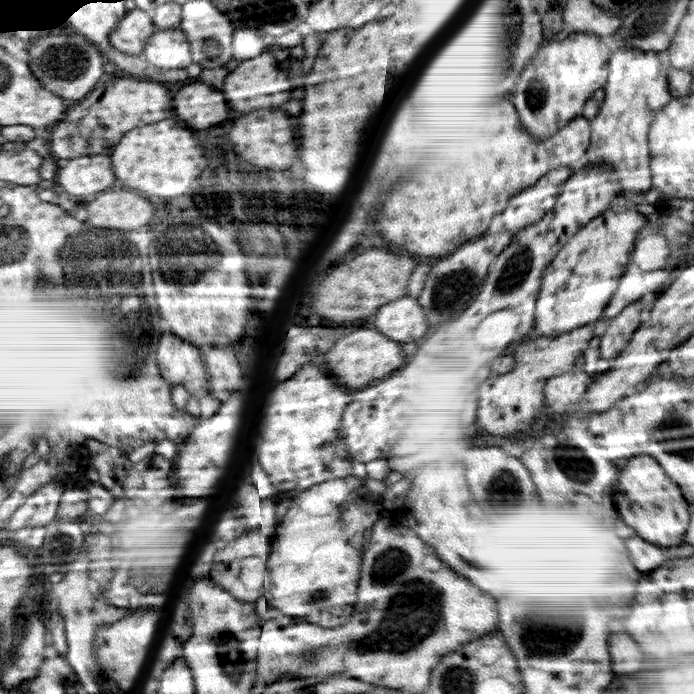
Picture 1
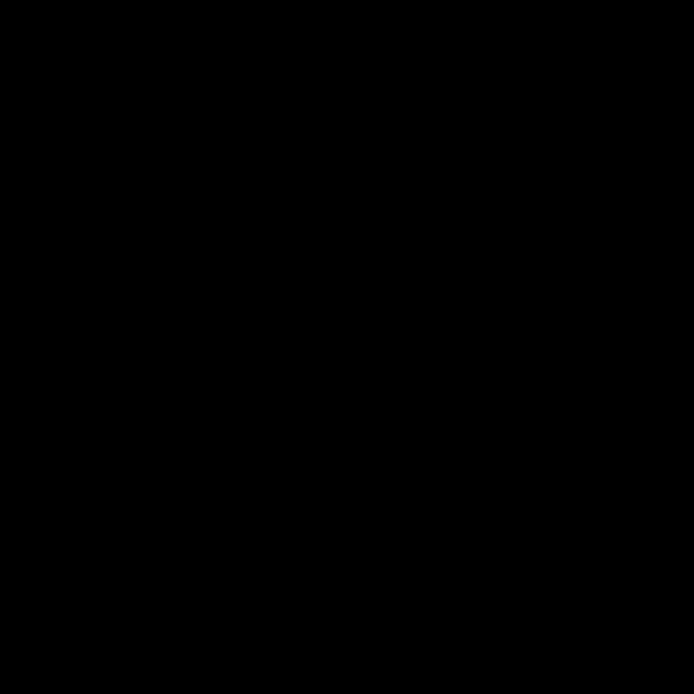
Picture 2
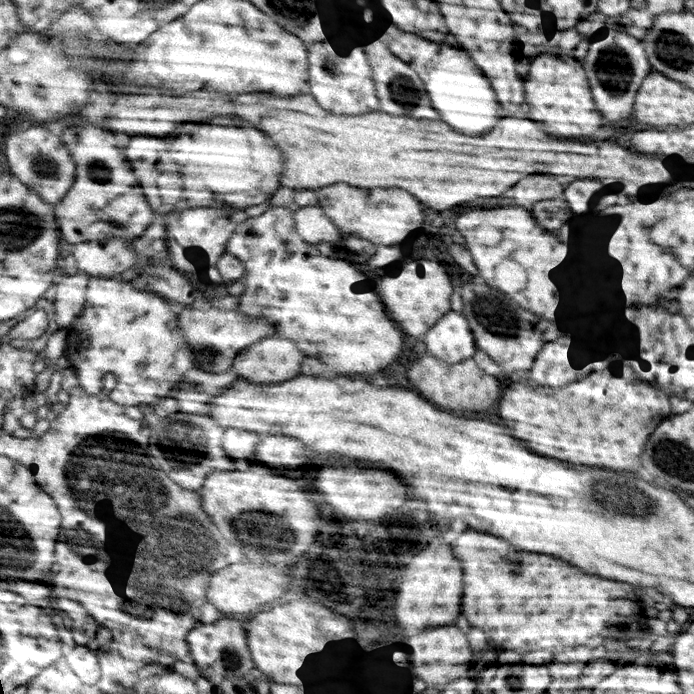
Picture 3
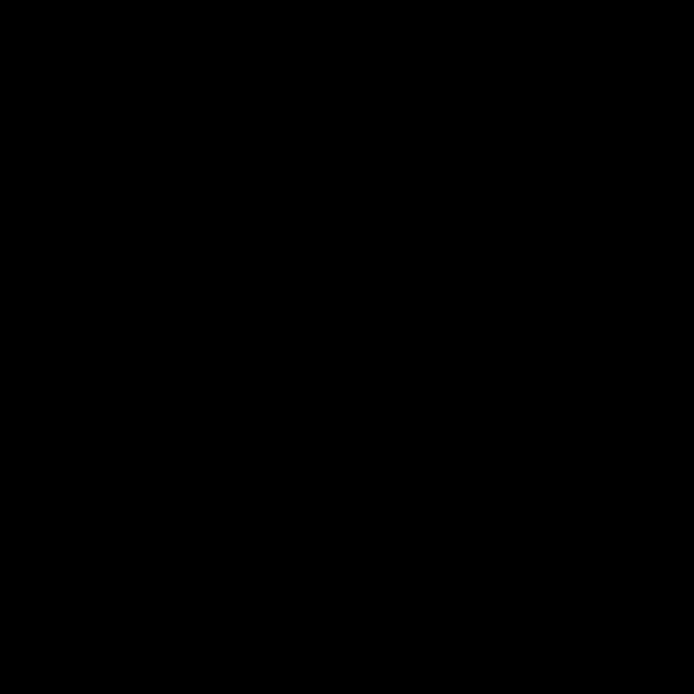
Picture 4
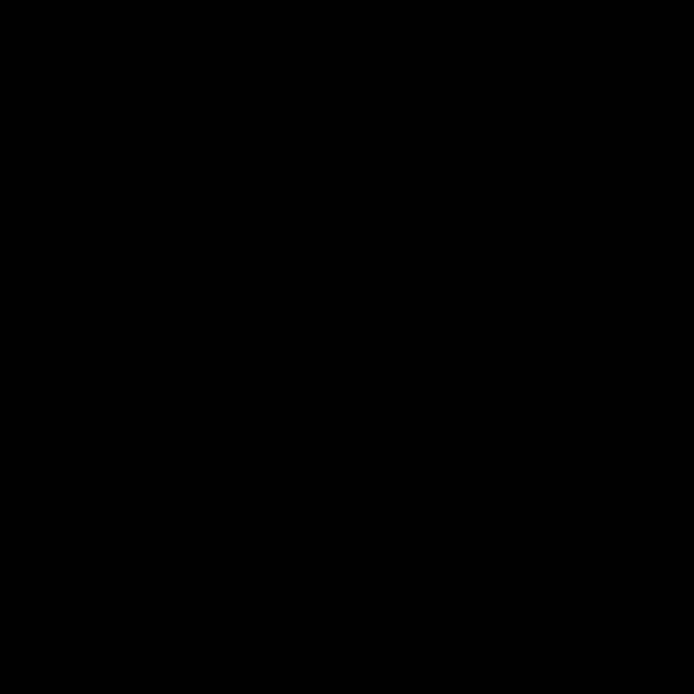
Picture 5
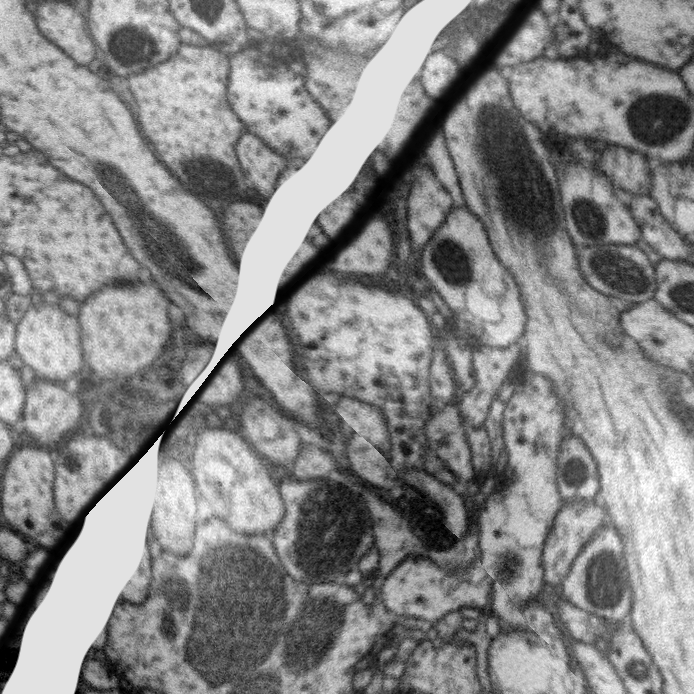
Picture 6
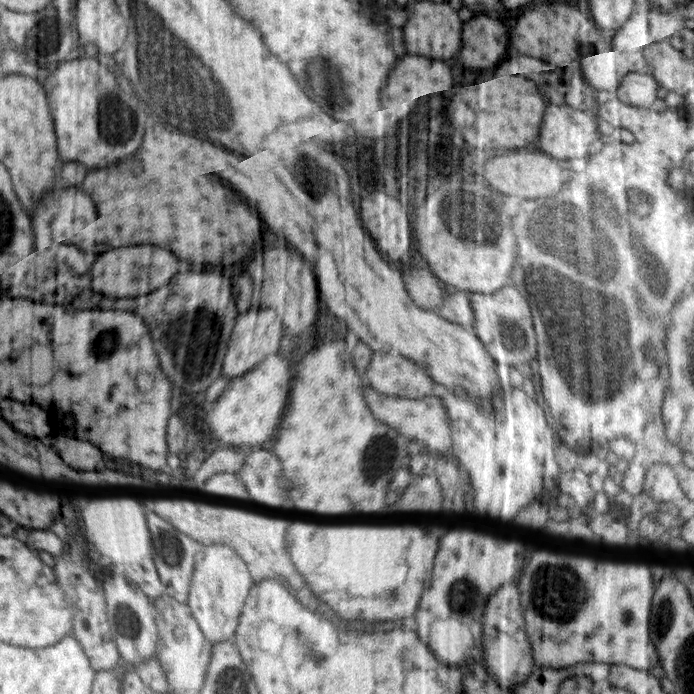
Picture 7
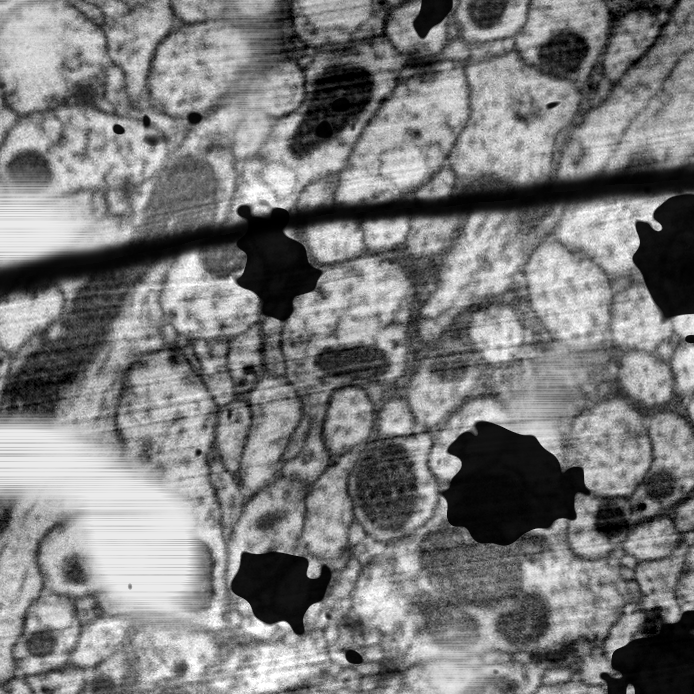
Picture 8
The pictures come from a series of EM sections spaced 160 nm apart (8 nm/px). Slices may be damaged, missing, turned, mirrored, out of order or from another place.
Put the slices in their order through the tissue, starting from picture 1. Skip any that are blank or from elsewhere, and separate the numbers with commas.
1, 7, 3, 6, 8

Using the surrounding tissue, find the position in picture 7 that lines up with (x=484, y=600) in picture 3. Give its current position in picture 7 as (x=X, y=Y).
(x=362, y=55)

